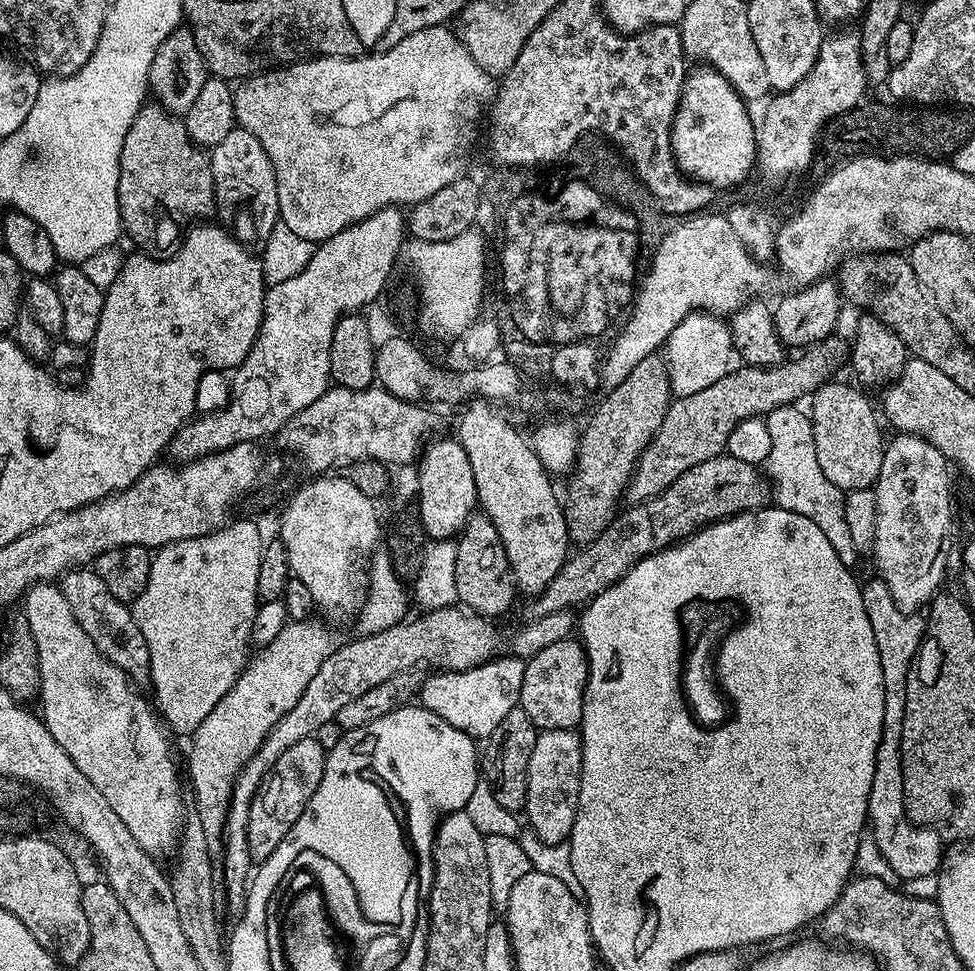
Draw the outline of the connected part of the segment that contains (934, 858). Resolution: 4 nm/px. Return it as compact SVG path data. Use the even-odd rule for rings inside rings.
M872 578L862 588L862 602L866 610L866 618L870 618L870 626L874 629L874 642L878 642L878 658L882 662L882 686L884 687L884 725L882 738L878 742L878 754L874 766L874 782L868 795L868 824L871 839L875 840L878 850L882 850L882 858L890 862L891 869L901 881L924 880L927 876L935 877L940 871L940 862L946 851L940 835L932 828L923 828L921 824L913 824L904 811L904 767L900 764L900 735L902 734L902 718L906 706L906 682L908 674L924 640L925 621L919 615L901 612L900 607L890 598L890 590L886 582Z

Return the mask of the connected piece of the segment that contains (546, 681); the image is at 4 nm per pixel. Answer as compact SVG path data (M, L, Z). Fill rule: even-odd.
M569 638L527 657L518 685L518 707L526 710L538 730L579 729L584 718L584 688L588 684L588 655L579 639Z

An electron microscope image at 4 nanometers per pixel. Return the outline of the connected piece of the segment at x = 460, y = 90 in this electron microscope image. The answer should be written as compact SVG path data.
M439 24L426 26L426 30L418 30L418 34L410 34L410 38L402 38L398 46L373 51L362 56L314 56L307 60L297 60L295 64L270 68L267 72L257 72L249 76L233 91L233 114L235 123L245 128L258 142L262 142L262 150L270 158L274 166L274 178L278 186L279 223L290 226L298 238L306 238L313 242L328 240L334 234L346 230L351 224L365 220L370 214L389 206L411 206L428 200L442 186L450 186L459 176L465 175L468 155L476 144L476 135L481 135L482 121L486 109L491 105L498 87L497 81L489 72L484 72L474 58L470 58L470 50L460 41L451 27Z

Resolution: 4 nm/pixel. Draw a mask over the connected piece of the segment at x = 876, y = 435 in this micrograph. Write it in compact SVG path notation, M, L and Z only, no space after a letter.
M836 383L824 384L810 397L810 417L818 463L823 473L844 493L872 488L882 470L886 443L886 436L880 433L881 421L877 409L876 412L872 409L871 402L859 392L859 387L856 389L848 384Z

